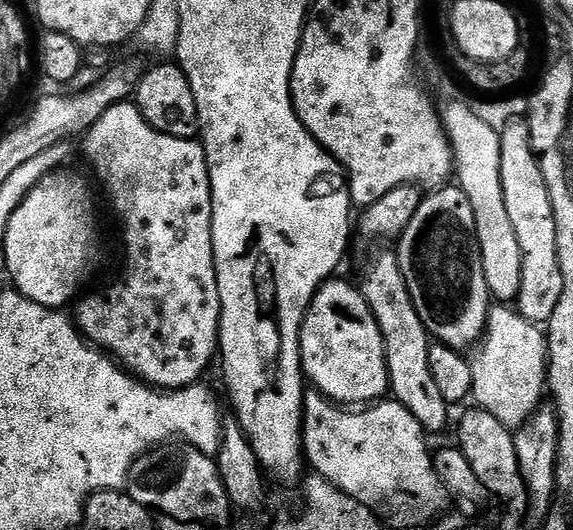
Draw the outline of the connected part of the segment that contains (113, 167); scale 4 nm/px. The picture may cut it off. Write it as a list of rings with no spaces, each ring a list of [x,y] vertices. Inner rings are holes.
[[[132,101],[106,109],[82,142],[89,165],[108,190],[108,199],[121,219],[128,264],[124,276],[105,295],[85,294],[75,304],[74,322],[89,343],[108,352],[128,374],[153,389],[180,391],[199,384],[204,370],[217,358],[220,345],[220,290],[212,248],[212,182],[204,148],[196,139],[175,139],[155,131]]]

